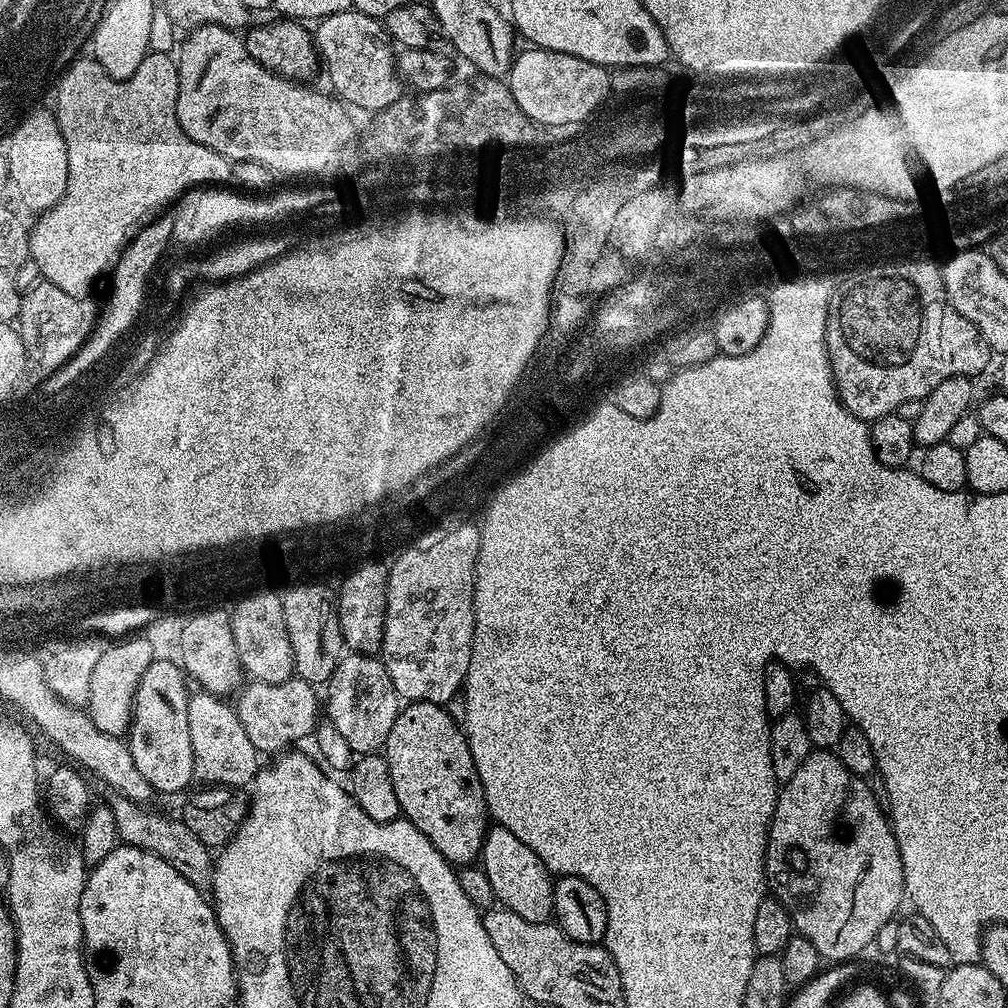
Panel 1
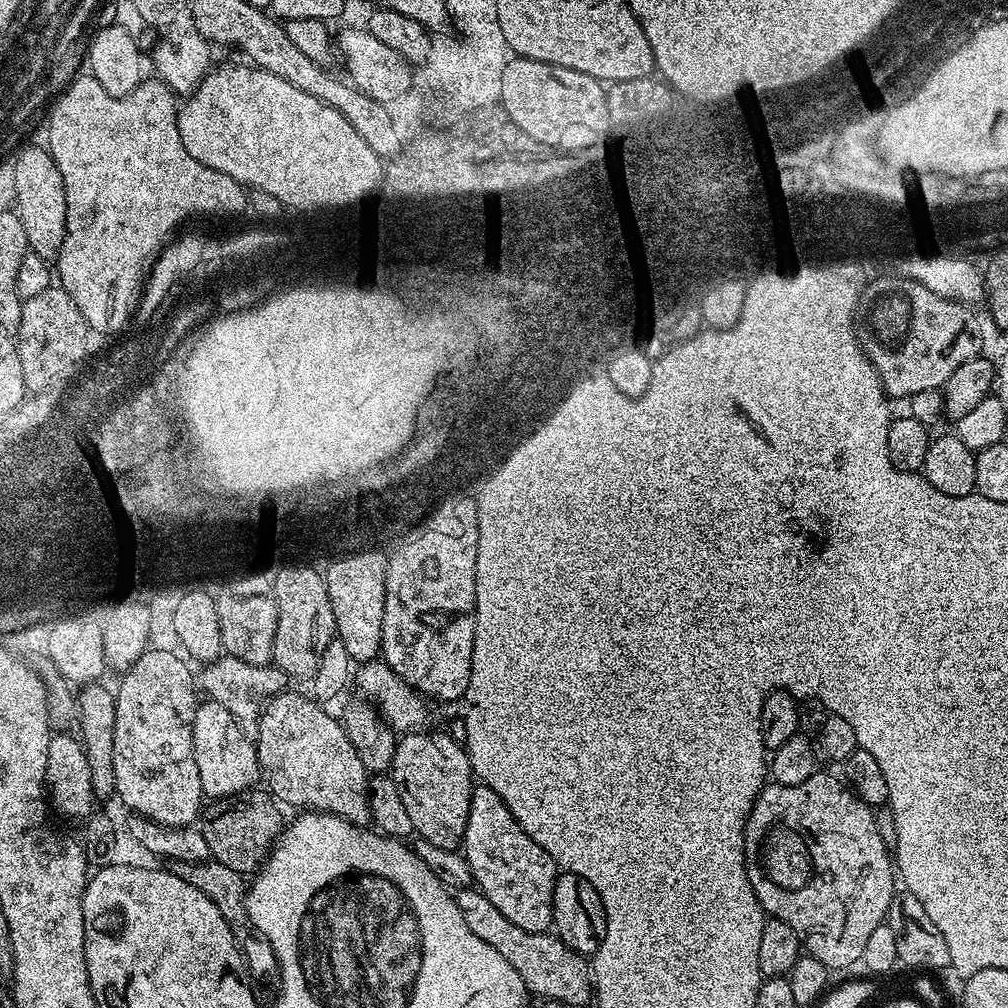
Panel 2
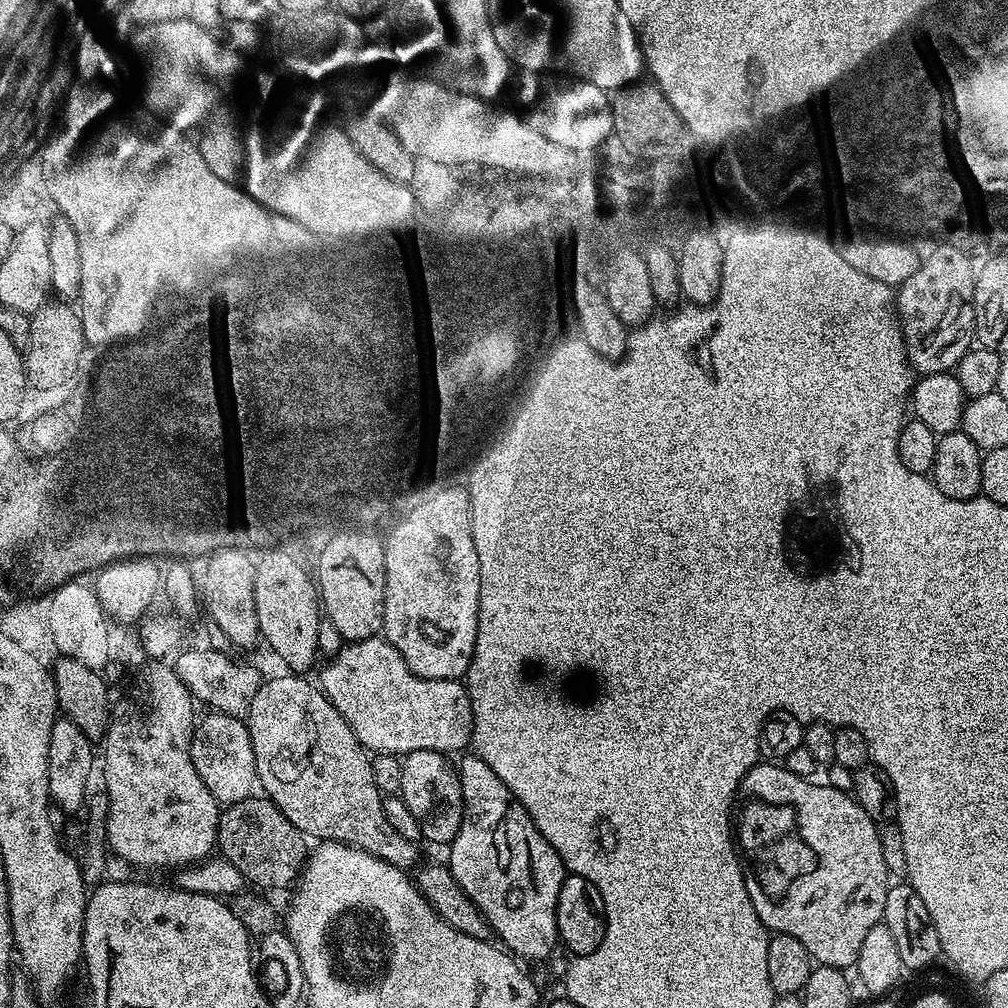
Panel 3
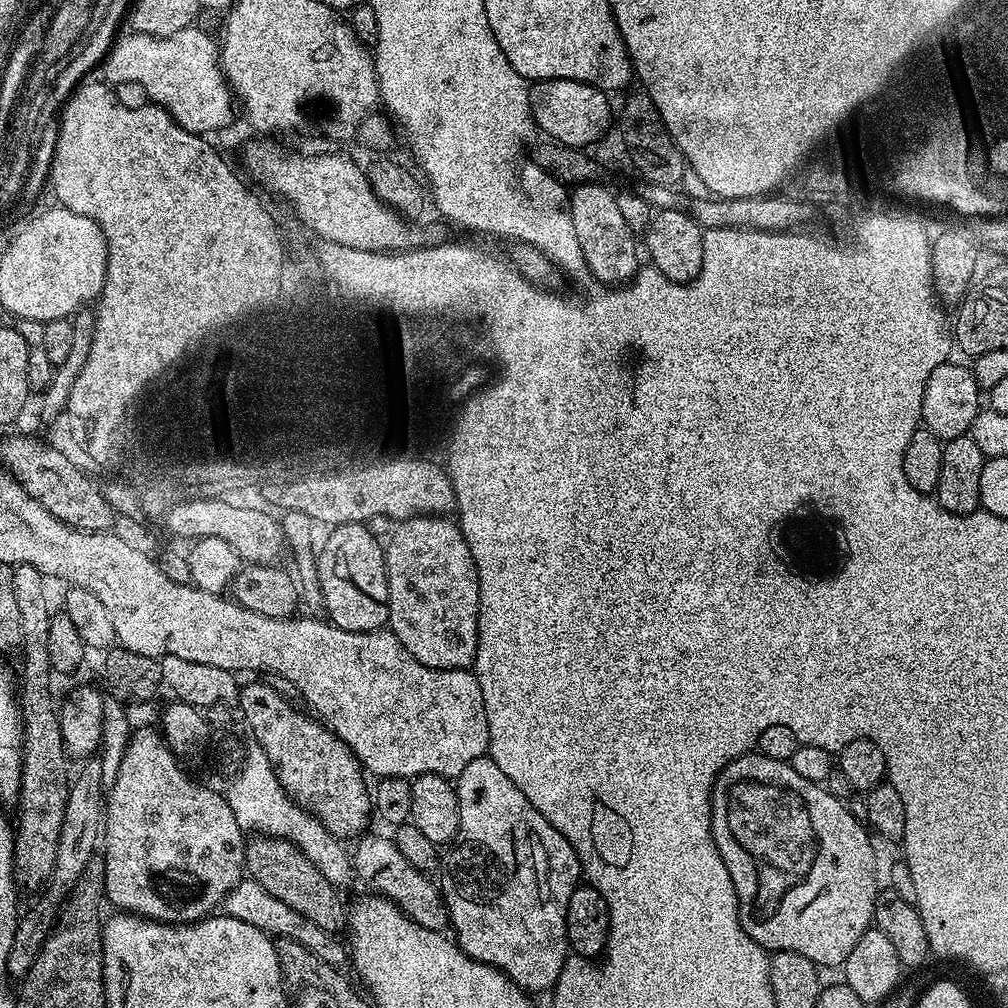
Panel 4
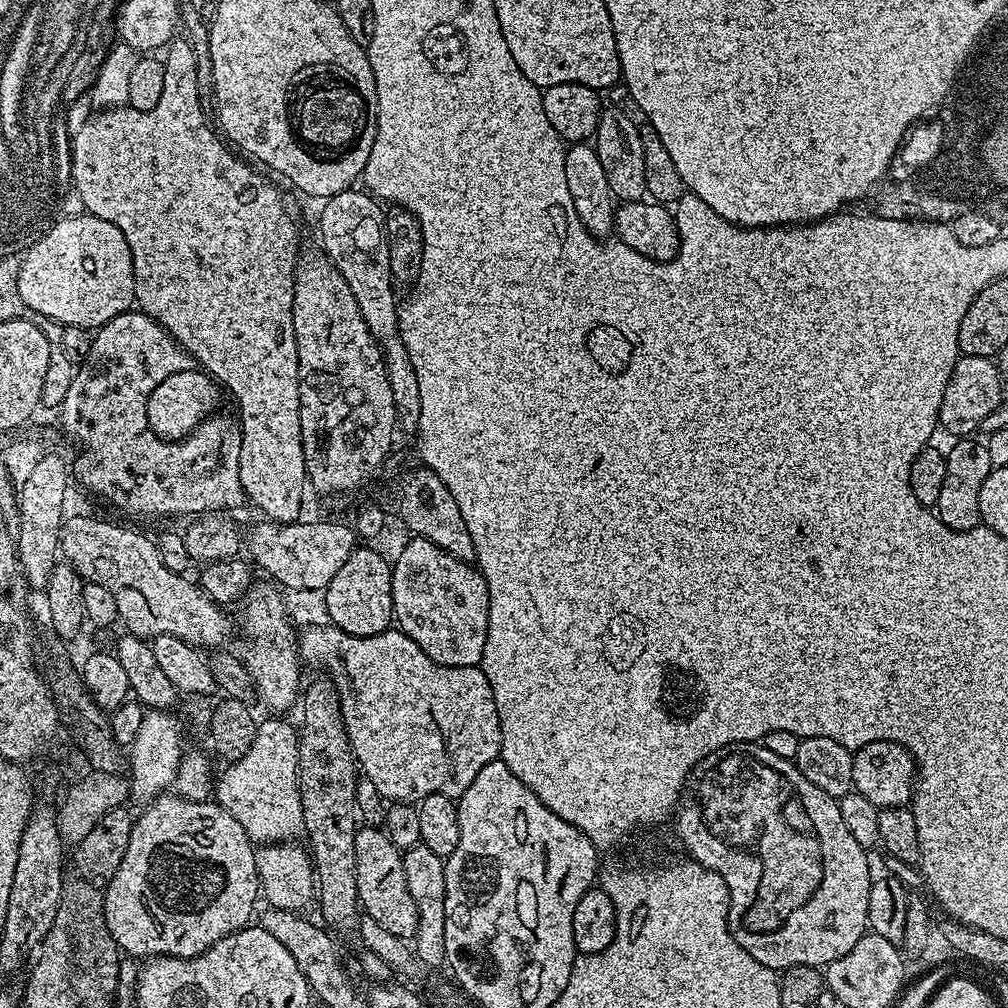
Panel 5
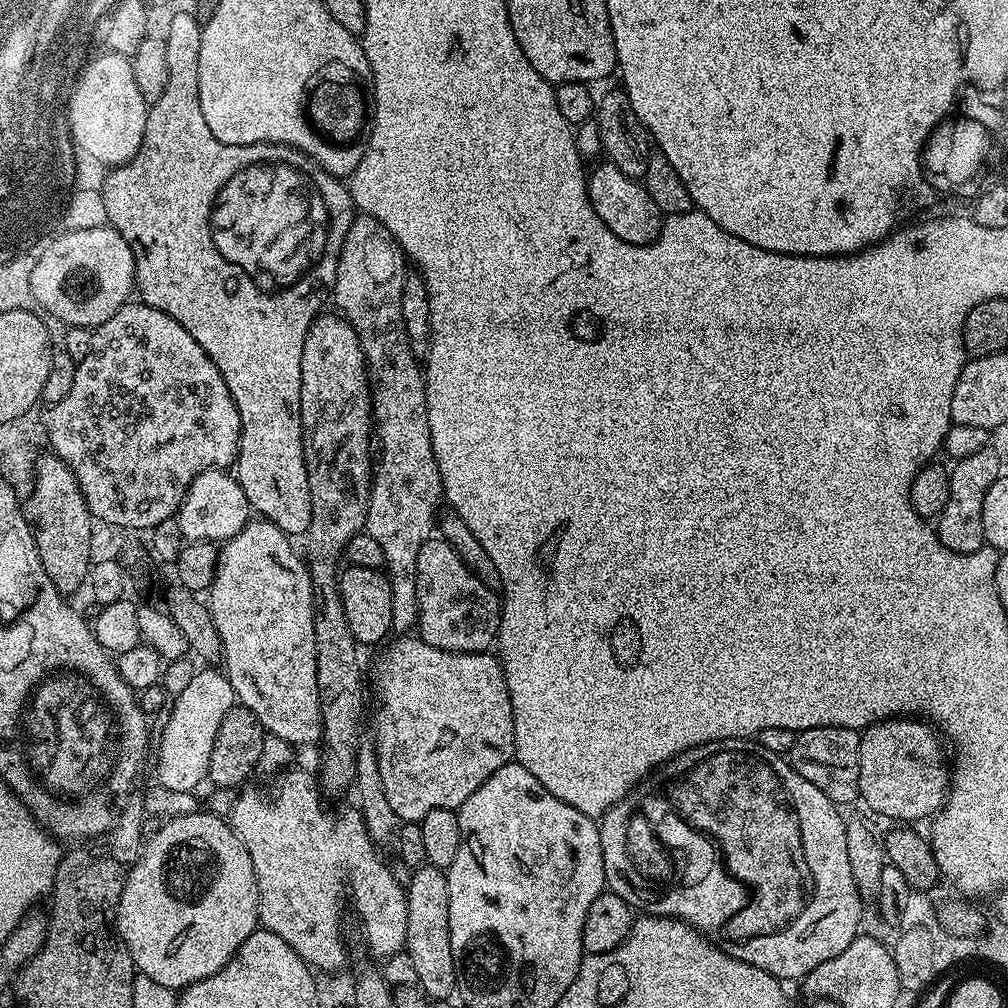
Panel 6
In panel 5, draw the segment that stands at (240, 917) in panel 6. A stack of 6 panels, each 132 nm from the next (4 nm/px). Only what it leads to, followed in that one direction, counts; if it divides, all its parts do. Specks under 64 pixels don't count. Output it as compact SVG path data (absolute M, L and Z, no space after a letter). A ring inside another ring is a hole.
M161 794L156 797L150 804L143 809L144 812L136 820L136 825L132 828L132 833L126 836L128 845L126 846L126 854L122 858L122 866L118 866L118 870L114 874L114 878L110 878L110 886L106 890L106 902L104 903L104 913L106 914L106 926L110 930L110 934L114 938L114 942L119 946L121 953L127 954L129 957L135 958L155 958L157 956L177 956L178 958L194 958L198 954L202 954L210 946L214 946L214 942L218 942L222 938L226 938L231 932L237 932L239 928L249 927L252 916L252 907L256 904L256 896L258 900L258 893L261 891L260 877L256 874L256 848L250 837L247 836L246 830L242 828L241 823L237 822L234 817L228 813L222 805L217 802L200 803L198 801L184 800L177 794Z

